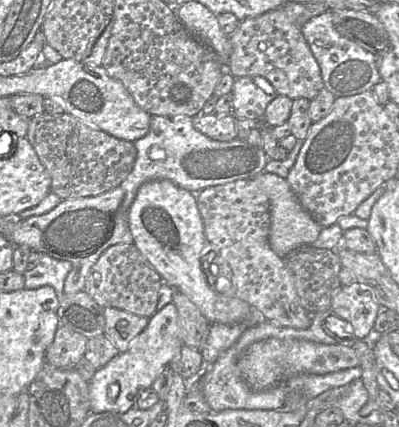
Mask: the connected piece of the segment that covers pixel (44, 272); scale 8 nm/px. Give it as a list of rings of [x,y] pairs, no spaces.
[[[39,253],[40,262],[33,268],[26,270],[23,275],[25,278],[26,289],[37,289],[42,286],[54,288],[60,303],[64,297],[64,282],[72,268],[72,264],[66,260],[59,260],[47,254]]]

